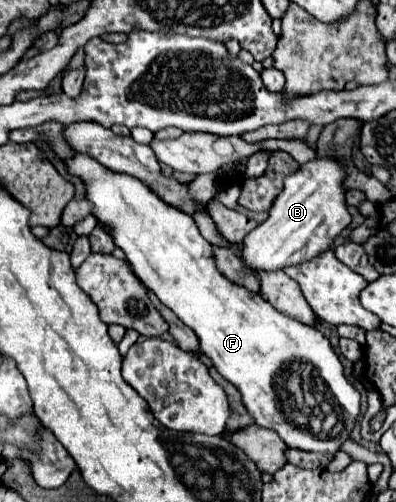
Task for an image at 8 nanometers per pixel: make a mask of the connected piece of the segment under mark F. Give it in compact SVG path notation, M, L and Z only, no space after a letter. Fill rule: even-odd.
M82 153L68 161L68 173L84 179L86 197L94 205L94 217L98 217L106 227L112 229L114 243L126 253L126 261L134 275L148 289L152 289L156 297L178 315L182 323L186 323L196 333L200 341L200 351L212 361L218 373L240 391L242 403L246 411L250 411L254 423L258 427L276 431L290 449L322 455L334 455L336 451L340 451L342 443L350 439L360 417L360 393L346 381L342 363L330 347L330 341L318 329L276 311L258 293L252 293L222 277L214 265L212 245L200 235L194 219L164 203L140 179L134 179L132 175L114 173ZM274 383L284 383L286 391L292 393L296 407L300 407L310 419L308 427L300 427L286 419Z

